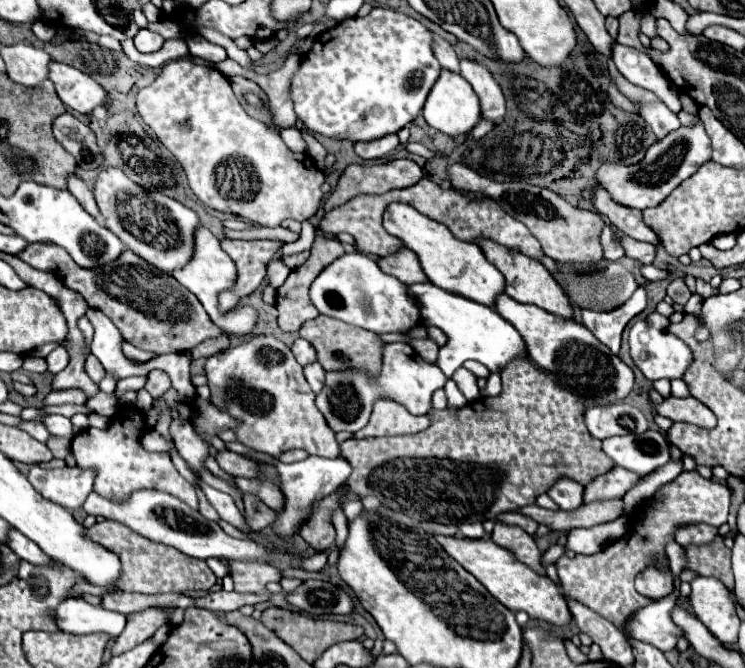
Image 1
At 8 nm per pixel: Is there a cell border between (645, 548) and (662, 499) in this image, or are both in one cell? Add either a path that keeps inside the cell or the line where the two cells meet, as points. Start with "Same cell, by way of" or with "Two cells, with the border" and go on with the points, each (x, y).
Same cell, by way of (663, 528)

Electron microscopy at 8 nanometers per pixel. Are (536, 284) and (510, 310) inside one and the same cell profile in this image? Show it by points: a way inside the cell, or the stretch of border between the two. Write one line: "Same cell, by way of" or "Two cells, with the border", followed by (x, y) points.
Two cells, with the border (505, 294), (518, 303), (536, 305), (536, 307), (540, 307), (540, 309), (549, 311), (554, 315), (559, 315), (569, 320), (577, 318)

